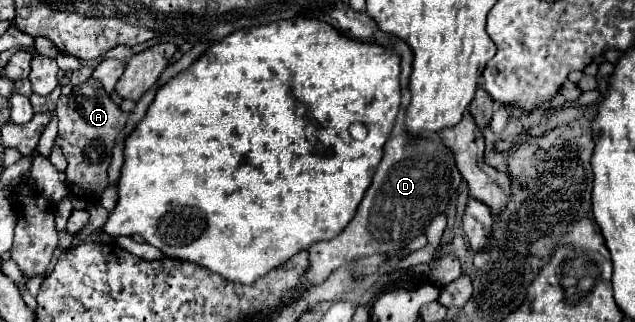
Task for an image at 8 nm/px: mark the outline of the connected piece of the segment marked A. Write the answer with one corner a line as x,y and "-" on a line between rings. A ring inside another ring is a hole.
90,77
86,83
76,85
68,97
60,97
56,105
58,115
58,139
56,143
62,147
62,153
68,161
66,169
66,185
72,191
72,195
80,195
80,199
88,203
98,203
104,189
108,187
106,181
106,169
112,161
112,149
120,135
120,131
126,127
126,121
130,119
130,113
122,111
110,95
104,91
102,83
94,77

